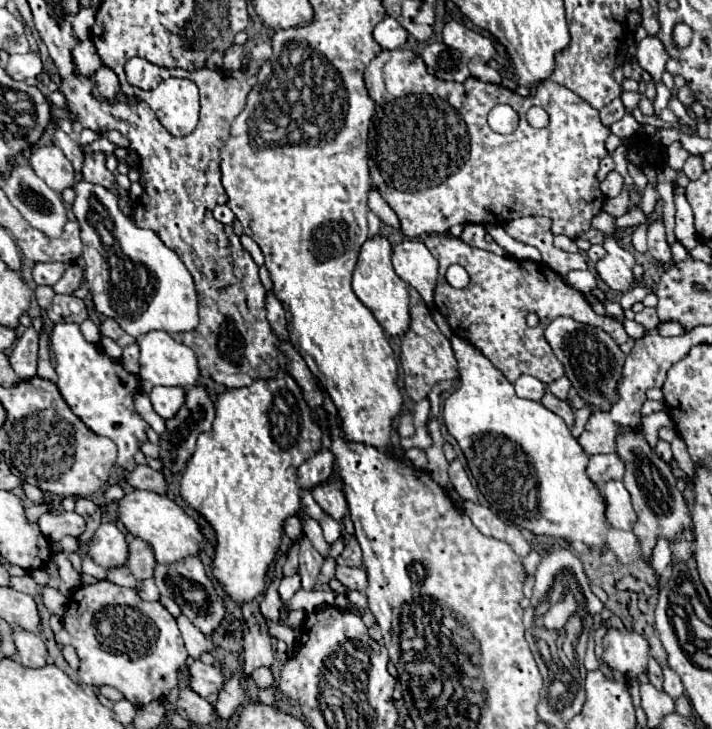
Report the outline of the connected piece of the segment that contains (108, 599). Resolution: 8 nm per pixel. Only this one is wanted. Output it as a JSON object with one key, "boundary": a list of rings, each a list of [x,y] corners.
{"boundary":[[[107,579],[81,587],[73,593],[67,611],[63,615],[63,629],[55,633],[59,645],[73,645],[79,655],[79,677],[85,685],[111,685],[123,693],[135,707],[149,705],[155,699],[163,699],[179,683],[179,671],[185,667],[189,657],[177,619],[159,603],[143,601],[135,589],[119,587]]]}

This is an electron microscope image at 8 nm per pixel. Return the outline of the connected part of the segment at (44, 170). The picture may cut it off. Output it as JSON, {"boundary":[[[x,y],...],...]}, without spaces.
{"boundary":[[[55,145],[33,149],[31,167],[57,193],[61,193],[67,187],[73,187],[75,183],[73,165]]]}

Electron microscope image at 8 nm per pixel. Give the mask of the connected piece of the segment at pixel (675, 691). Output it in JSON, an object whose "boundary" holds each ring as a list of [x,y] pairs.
{"boundary":[[[662,669],[664,676],[663,690],[676,701],[684,693],[684,687],[680,677],[671,669]]]}

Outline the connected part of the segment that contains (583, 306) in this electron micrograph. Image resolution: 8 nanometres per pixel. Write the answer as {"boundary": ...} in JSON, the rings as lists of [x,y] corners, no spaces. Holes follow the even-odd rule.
{"boundary":[[[427,235],[423,243],[439,261],[439,279],[435,287],[435,305],[439,313],[449,321],[457,337],[469,341],[475,349],[479,349],[511,383],[523,373],[537,377],[545,385],[563,377],[565,367],[555,357],[543,335],[545,327],[555,317],[563,315],[577,319],[579,323],[599,327],[613,335],[619,345],[627,341],[627,333],[621,329],[621,325],[617,325],[617,321],[611,317],[599,317],[587,303],[585,295],[569,287],[561,275],[545,263],[499,257],[489,251],[469,247],[461,239],[443,235]],[[453,263],[463,265],[471,277],[465,289],[455,289],[445,279],[445,271]],[[529,313],[535,313],[539,317],[539,325],[533,329],[525,323]]]}

